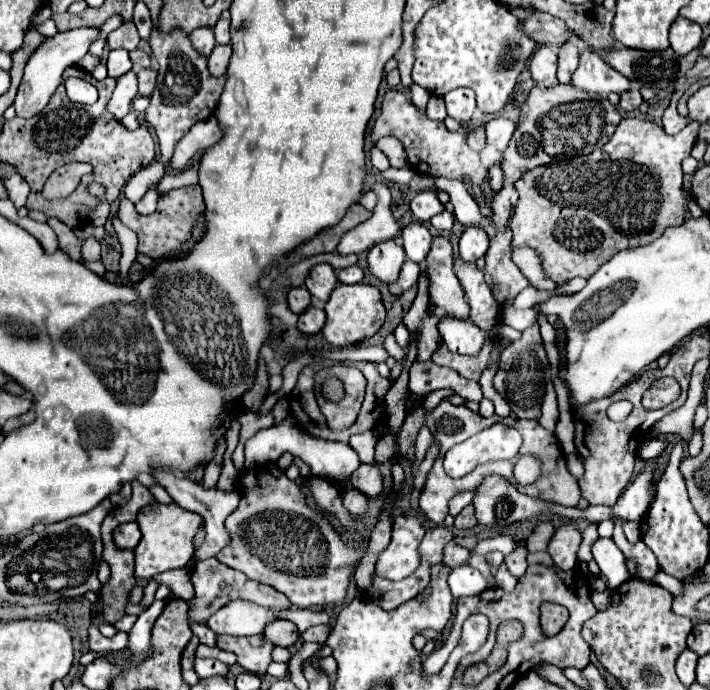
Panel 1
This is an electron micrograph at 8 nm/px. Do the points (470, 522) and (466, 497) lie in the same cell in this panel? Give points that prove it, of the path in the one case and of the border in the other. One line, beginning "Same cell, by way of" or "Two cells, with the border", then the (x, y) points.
Two cells, with the border (455, 517), (459, 512), (461, 512), (461, 510), (463, 510), (463, 508), (465, 508), (465, 506), (468, 506), (470, 503), (472, 503)

